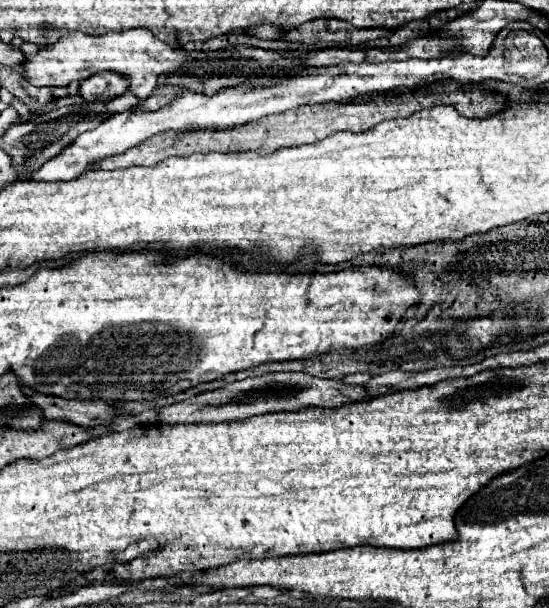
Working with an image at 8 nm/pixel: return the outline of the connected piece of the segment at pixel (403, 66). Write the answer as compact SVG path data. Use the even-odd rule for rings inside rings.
M498 38L500 46L492 46L490 54L484 58L462 54L460 58L436 58L436 60L420 60L410 58L406 62L384 62L384 64L368 64L368 62L342 62L334 66L322 66L318 68L318 76L304 76L304 78L292 78L282 80L272 86L254 86L252 82L240 82L236 86L228 86L218 90L216 94L196 94L196 92L184 92L176 100L168 102L158 112L140 112L138 108L126 110L122 114L110 116L104 120L98 128L80 134L70 146L66 146L56 158L48 160L40 170L30 172L30 180L72 180L78 178L88 170L90 164L112 156L122 154L128 148L140 144L142 140L166 132L166 130L180 130L184 126L212 126L212 128L224 128L224 126L236 126L244 122L252 122L256 118L284 112L288 108L296 108L300 104L318 104L318 102L340 102L350 100L360 94L376 94L376 92L388 92L392 88L412 88L422 84L432 84L432 76L440 80L456 80L462 84L468 82L484 82L484 80L502 80L512 82L512 74L508 74L508 66L504 66L504 46L502 38Z

